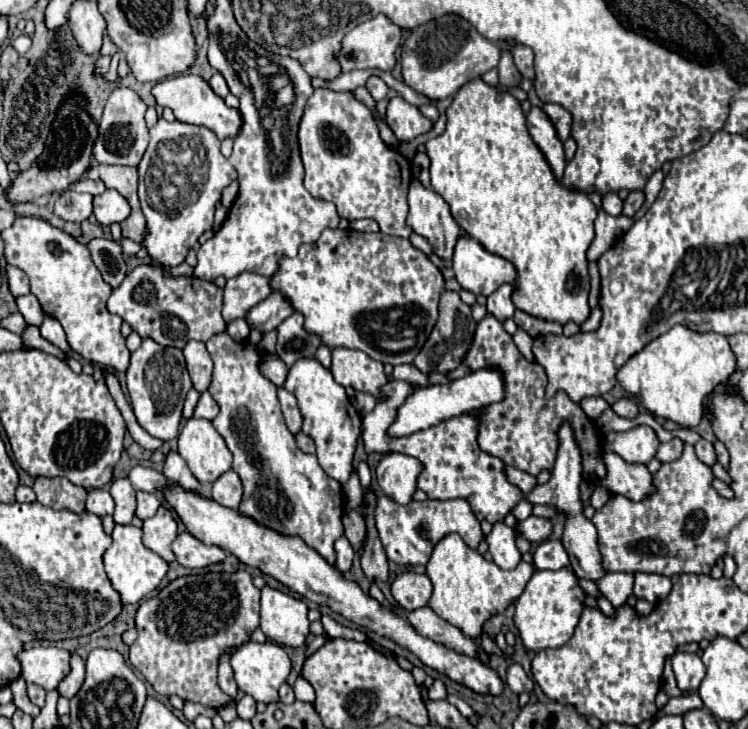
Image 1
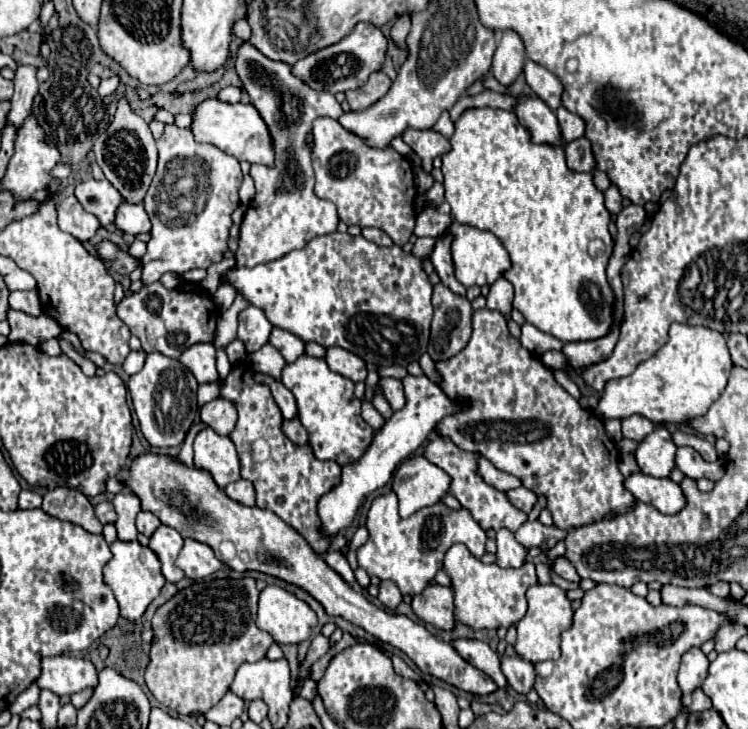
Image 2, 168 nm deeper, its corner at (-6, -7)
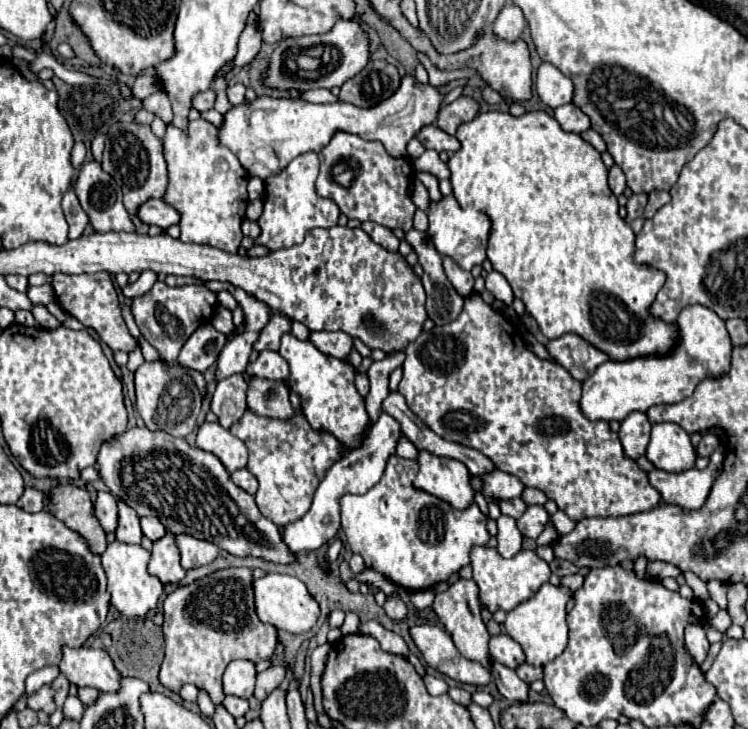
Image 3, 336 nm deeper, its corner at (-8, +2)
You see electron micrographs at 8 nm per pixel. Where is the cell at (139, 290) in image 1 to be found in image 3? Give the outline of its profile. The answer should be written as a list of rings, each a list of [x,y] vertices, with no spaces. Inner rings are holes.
[[[155,282],[153,288],[131,300],[131,310],[141,334],[151,346],[157,348],[159,356],[167,362],[175,362],[185,340],[205,322],[211,322],[217,308],[217,296],[205,286],[181,286],[169,288],[165,282]]]

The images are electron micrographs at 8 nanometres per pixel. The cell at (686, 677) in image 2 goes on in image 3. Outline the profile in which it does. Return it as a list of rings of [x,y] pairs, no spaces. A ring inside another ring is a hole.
[[[691,624],[689,628],[685,628],[685,646],[687,646],[689,654],[693,656],[695,664],[703,664],[703,660],[707,658],[707,652],[709,652],[705,628],[699,624]]]

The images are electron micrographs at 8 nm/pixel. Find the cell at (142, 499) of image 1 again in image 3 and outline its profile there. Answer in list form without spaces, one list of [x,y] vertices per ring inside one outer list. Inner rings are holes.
[[[157,516],[141,518],[141,530],[149,540],[159,540],[165,534],[165,526],[157,520]]]

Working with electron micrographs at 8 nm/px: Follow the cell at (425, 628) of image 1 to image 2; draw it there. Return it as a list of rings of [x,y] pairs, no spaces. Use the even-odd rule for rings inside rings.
[[[459,639],[453,643],[457,653],[467,661],[471,663],[473,667],[477,667],[479,671],[483,671],[485,675],[489,675],[499,689],[505,689],[507,687],[507,679],[503,677],[501,673],[501,667],[499,667],[499,659],[497,659],[497,653],[483,641],[473,641],[473,639]]]

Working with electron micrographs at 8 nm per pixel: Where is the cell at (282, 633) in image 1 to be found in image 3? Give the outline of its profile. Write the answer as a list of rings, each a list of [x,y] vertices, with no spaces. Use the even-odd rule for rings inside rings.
[[[265,574],[253,582],[255,588],[255,610],[261,622],[275,626],[277,630],[287,630],[293,634],[309,632],[321,616],[317,600],[311,596],[307,586],[289,574]]]

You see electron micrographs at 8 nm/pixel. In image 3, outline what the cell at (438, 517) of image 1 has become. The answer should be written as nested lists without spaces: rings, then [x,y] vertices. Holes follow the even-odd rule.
[[[393,454],[387,460],[383,478],[365,494],[353,496],[347,494],[341,500],[341,526],[347,536],[347,542],[355,554],[361,554],[367,568],[381,572],[391,582],[403,586],[409,592],[435,588],[439,582],[445,582],[459,568],[469,564],[471,546],[485,546],[489,540],[487,516],[477,508],[477,504],[467,506],[465,510],[451,508],[445,500],[429,496],[427,492],[417,492],[413,488],[413,476],[417,472],[417,462]]]

